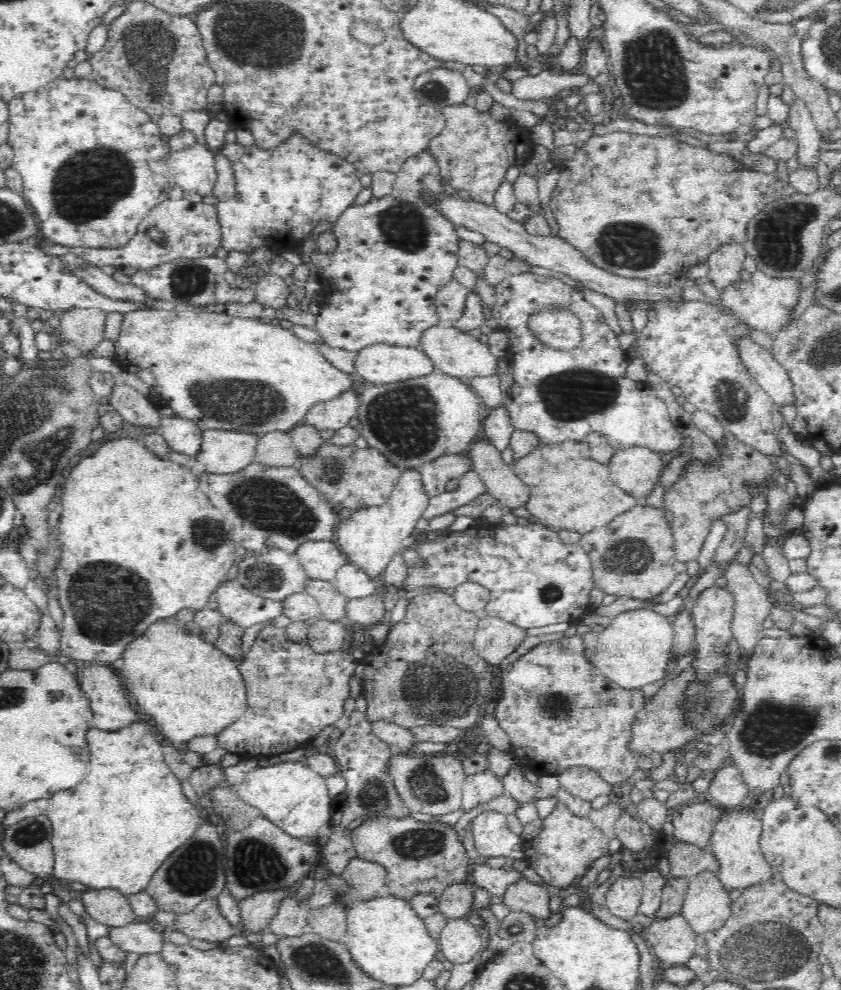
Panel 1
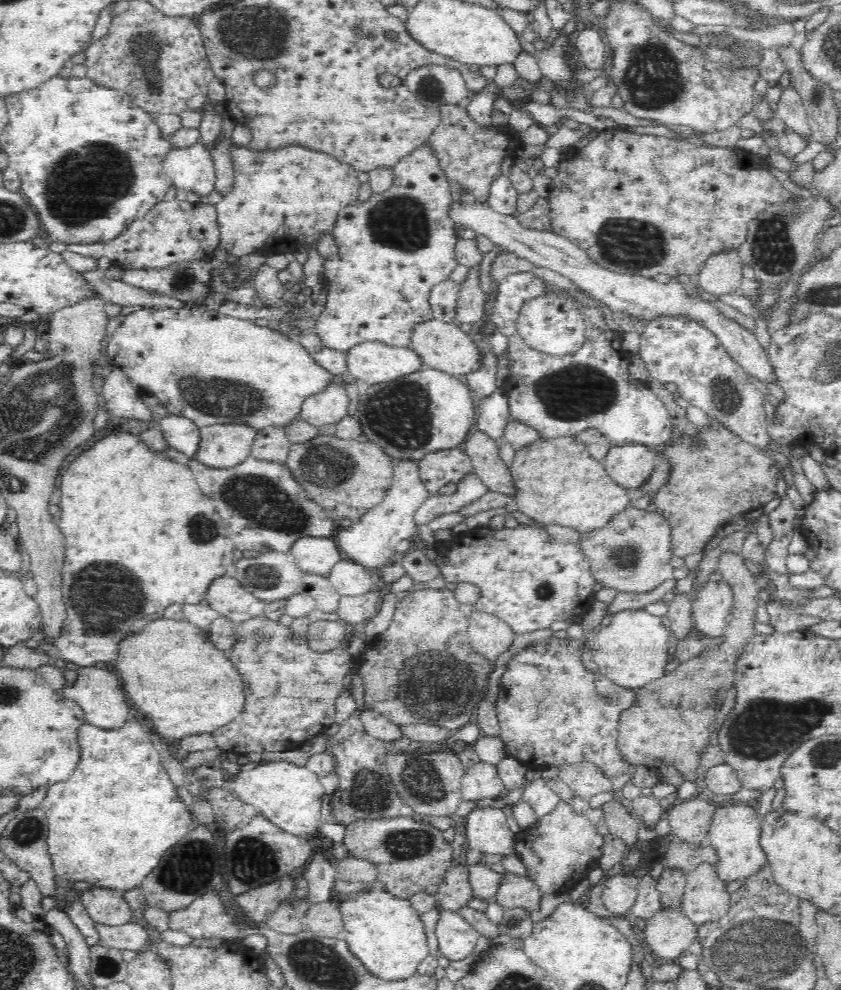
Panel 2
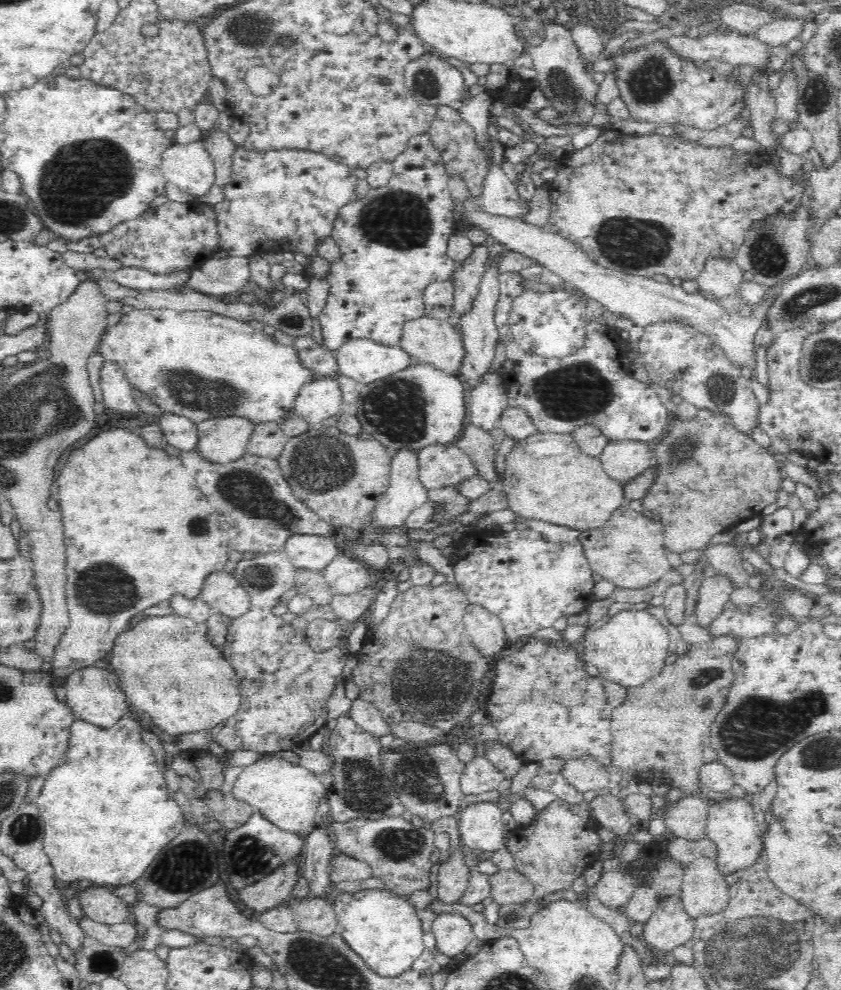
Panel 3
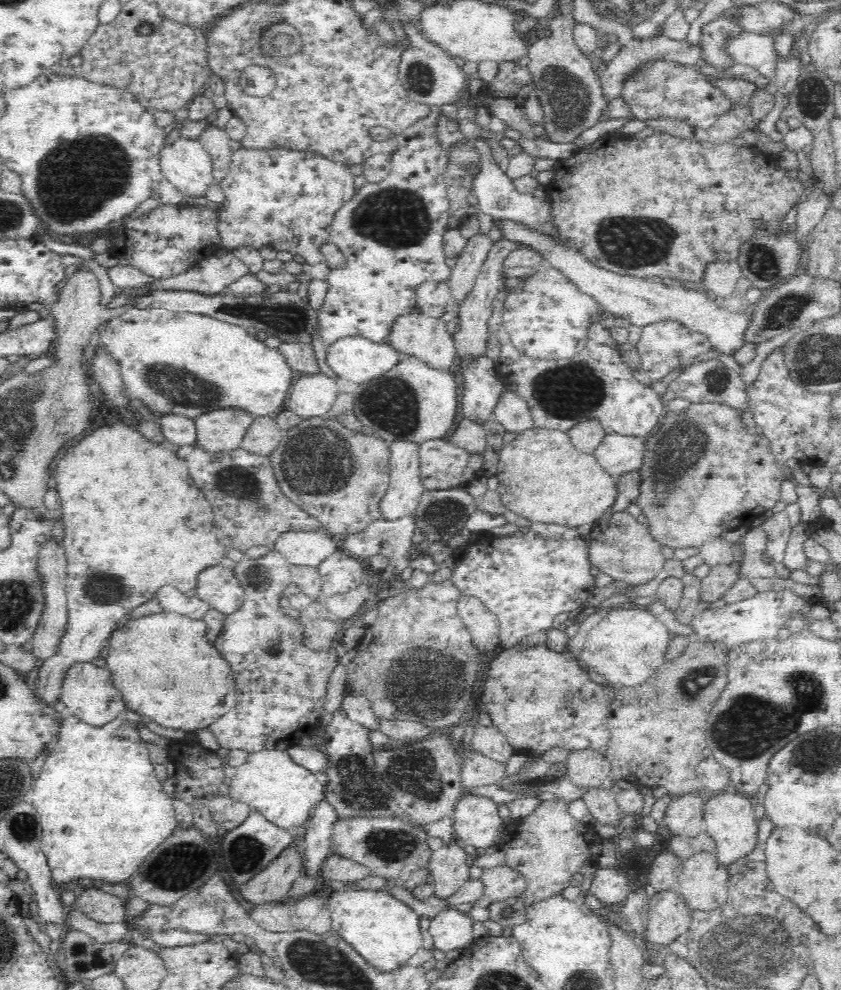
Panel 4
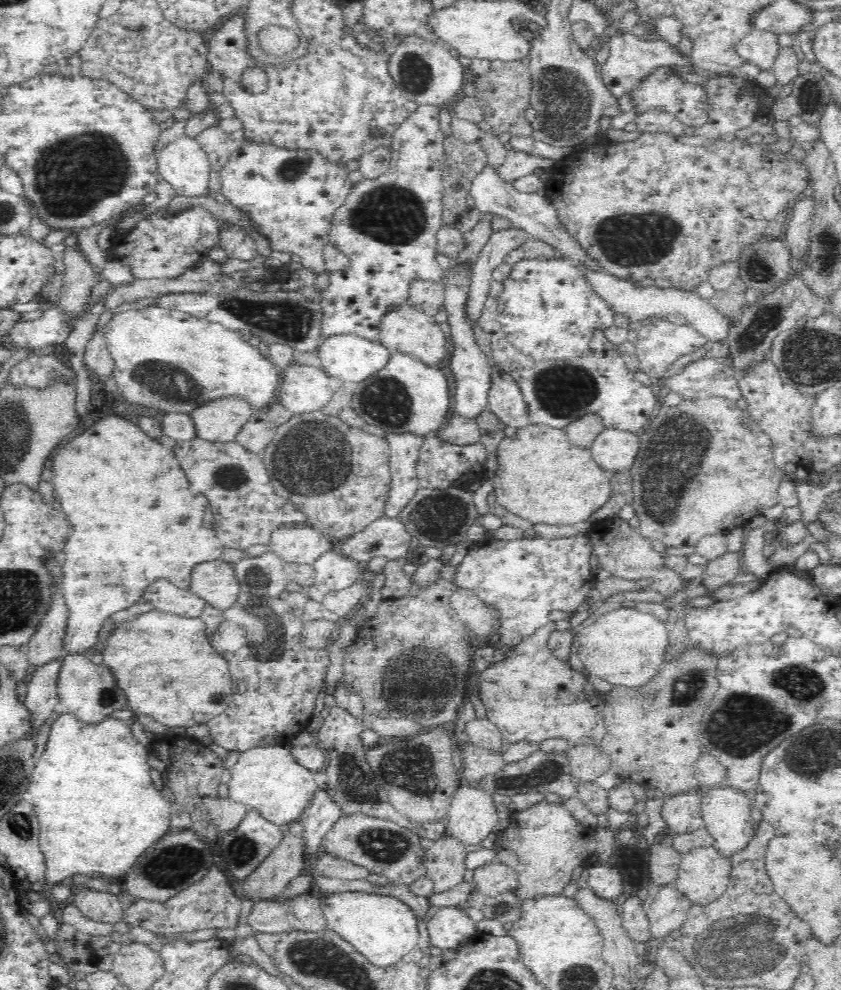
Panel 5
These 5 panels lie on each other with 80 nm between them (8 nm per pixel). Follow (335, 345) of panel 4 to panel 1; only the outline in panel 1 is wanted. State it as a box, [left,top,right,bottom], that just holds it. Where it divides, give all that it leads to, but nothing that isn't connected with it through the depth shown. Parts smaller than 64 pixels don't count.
[353,344,434,385]

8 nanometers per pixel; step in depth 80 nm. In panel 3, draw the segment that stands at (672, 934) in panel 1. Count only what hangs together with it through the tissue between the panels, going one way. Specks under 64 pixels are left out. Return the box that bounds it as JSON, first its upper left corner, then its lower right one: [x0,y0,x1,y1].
[641,894,693,953]

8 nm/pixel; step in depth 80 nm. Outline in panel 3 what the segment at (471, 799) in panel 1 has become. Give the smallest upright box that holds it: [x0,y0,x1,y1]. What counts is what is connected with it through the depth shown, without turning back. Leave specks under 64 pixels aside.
[460,756,505,795]

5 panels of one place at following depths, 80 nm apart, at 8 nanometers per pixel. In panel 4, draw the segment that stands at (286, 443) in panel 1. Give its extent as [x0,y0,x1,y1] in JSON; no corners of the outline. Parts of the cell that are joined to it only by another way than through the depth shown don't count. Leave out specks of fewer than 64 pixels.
[240,415,283,456]

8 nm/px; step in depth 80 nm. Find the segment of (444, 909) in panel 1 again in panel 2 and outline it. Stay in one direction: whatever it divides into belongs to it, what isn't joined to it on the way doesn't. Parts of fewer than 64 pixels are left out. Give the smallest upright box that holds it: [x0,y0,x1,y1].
[437,862,471,910]

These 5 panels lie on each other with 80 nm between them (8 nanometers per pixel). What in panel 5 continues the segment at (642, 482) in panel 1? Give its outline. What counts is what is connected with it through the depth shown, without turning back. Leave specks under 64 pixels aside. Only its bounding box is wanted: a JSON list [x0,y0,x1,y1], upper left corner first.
[590,427,639,473]

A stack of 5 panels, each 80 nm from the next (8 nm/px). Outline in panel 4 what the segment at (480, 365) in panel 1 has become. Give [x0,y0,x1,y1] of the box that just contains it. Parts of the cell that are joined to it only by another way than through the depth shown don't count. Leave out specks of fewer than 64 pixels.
[386,309,458,372]

